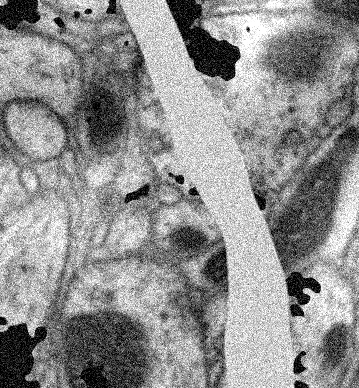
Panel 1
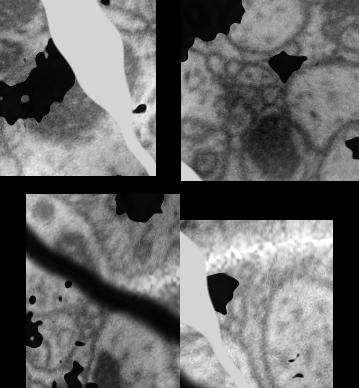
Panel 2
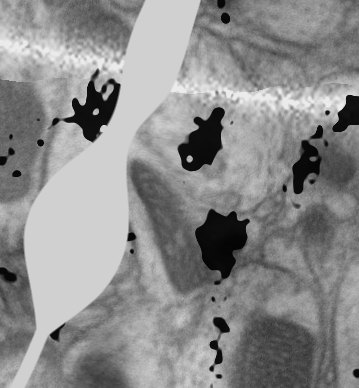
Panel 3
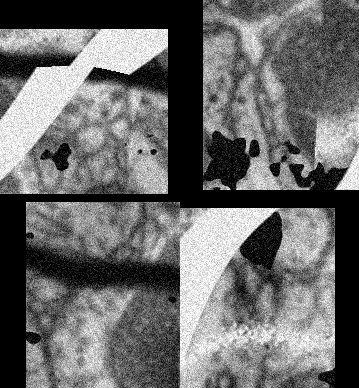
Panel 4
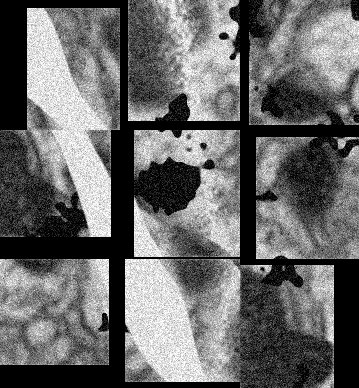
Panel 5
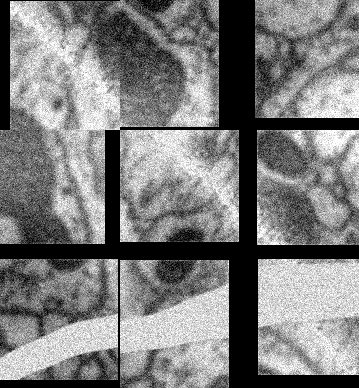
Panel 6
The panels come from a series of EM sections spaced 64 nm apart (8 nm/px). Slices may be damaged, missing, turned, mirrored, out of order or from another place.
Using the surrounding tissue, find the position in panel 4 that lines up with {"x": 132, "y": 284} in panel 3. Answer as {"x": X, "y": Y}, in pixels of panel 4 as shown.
{"x": 124, "y": 122}

